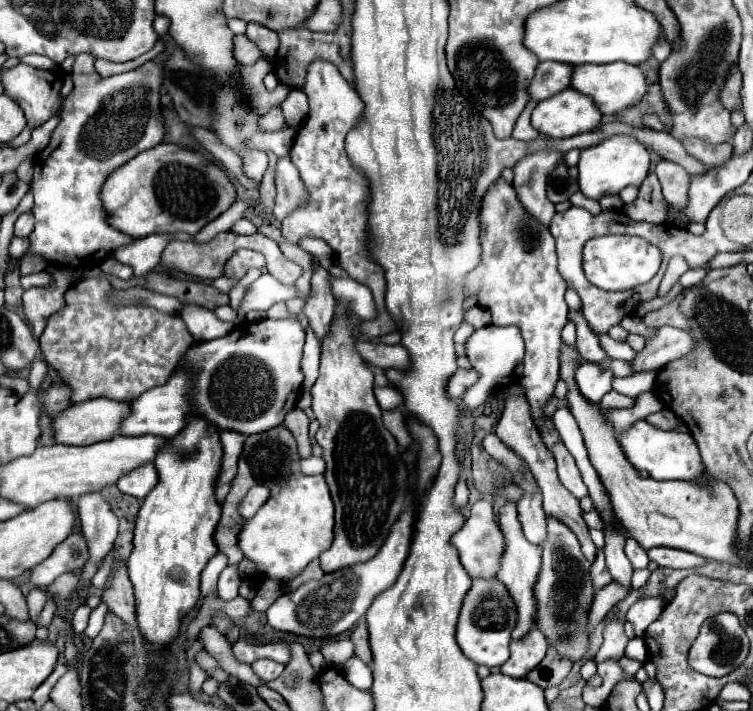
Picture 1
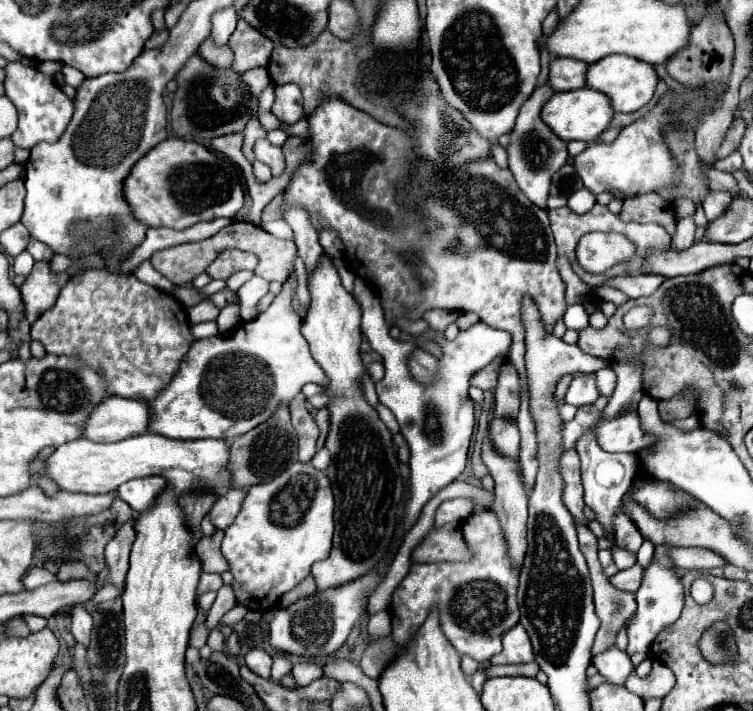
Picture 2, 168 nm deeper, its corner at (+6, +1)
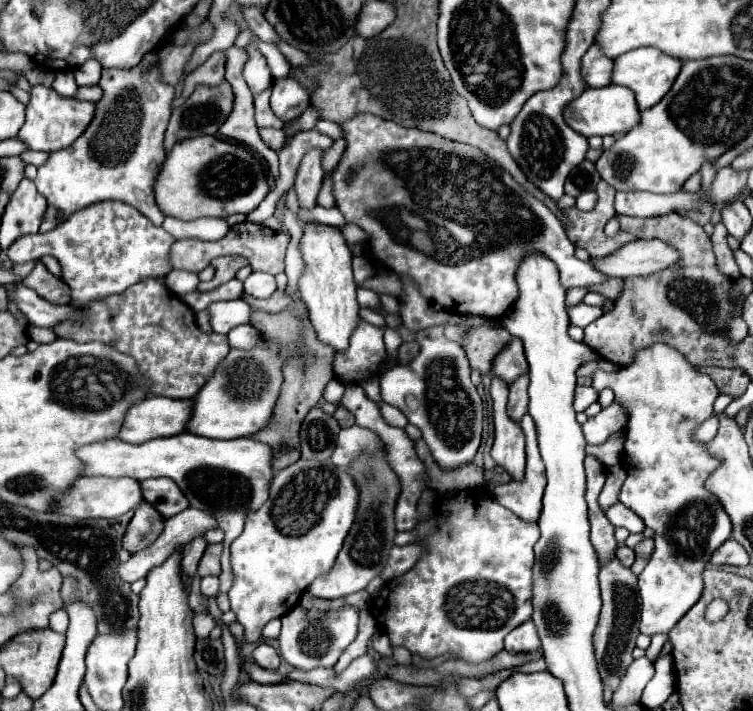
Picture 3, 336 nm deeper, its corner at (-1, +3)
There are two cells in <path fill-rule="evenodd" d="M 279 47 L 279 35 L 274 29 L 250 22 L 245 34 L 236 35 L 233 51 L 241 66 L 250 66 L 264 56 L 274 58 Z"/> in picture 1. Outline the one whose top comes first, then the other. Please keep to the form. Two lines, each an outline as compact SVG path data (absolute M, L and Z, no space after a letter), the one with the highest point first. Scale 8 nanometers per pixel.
M250 22L247 24L247 30L244 35L247 35L259 47L265 58L274 58L280 47L278 33L274 29L264 27L259 23Z
M239 34L234 39L233 51L235 59L241 63L241 66L250 66L258 63L258 59L264 57L259 47L247 37L247 35Z

